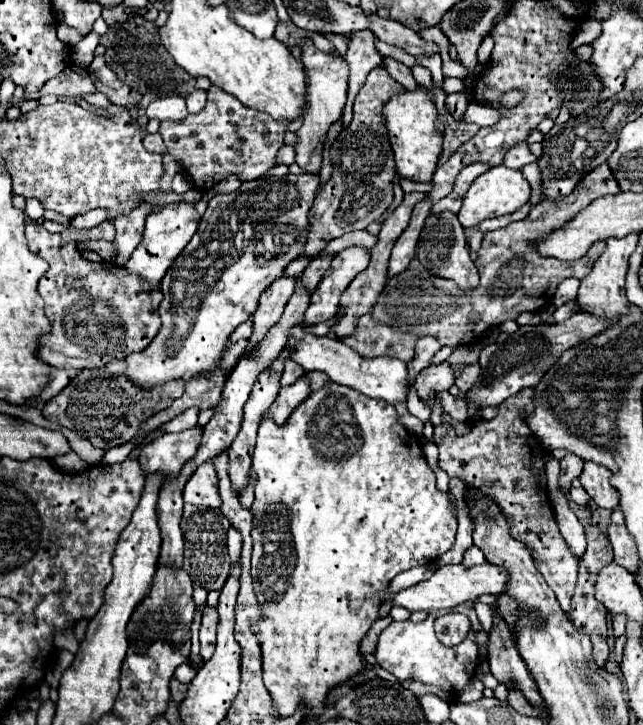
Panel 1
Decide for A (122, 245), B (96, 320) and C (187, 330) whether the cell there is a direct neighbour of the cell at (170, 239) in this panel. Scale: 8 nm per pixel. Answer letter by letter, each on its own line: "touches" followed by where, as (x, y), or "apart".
A: touches (141, 234)
B: touches (133, 275)
C: touches (180, 253)

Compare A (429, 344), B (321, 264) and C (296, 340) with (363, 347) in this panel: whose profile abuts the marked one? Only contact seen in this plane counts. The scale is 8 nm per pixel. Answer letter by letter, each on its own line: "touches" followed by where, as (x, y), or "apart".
A: touches (415, 352)
B: apart
C: touches (369, 357)

